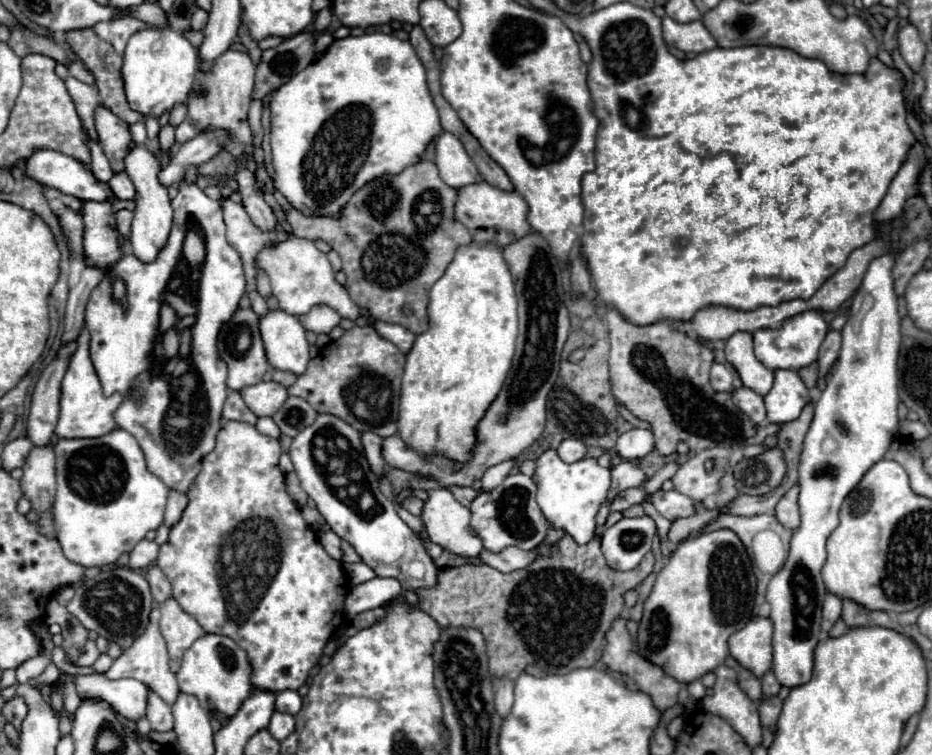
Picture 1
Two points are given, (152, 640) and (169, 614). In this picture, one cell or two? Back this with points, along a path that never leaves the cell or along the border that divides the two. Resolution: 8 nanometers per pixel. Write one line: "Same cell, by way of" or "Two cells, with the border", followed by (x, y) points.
Two cells, with the border (156, 606), (160, 610), (158, 625), (167, 645), (170, 669), (175, 672)

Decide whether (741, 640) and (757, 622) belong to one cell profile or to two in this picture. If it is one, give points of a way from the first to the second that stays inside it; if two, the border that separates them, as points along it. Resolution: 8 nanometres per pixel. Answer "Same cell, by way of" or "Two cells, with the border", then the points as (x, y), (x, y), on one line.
Same cell, by way of (751, 634)

